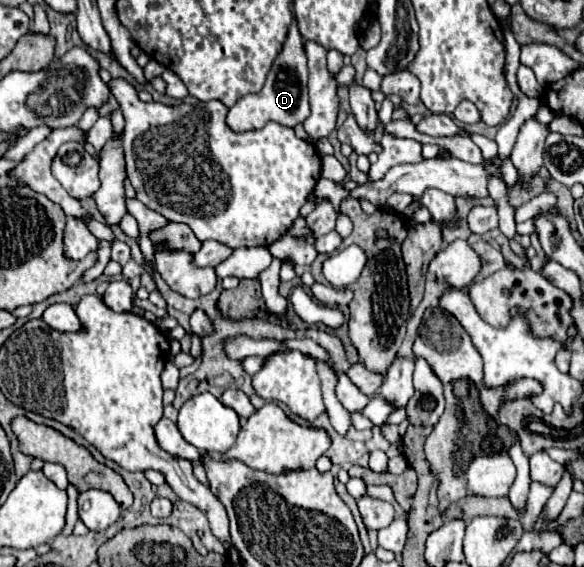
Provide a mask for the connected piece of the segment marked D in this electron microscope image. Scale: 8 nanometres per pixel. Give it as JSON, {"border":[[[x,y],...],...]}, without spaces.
{"border":[[[293,17],[287,41],[283,43],[277,59],[271,65],[271,71],[267,73],[265,85],[257,95],[247,95],[239,99],[227,115],[227,123],[235,131],[247,131],[247,129],[261,129],[267,121],[277,121],[287,127],[295,127],[297,123],[303,123],[309,117],[309,103],[307,103],[307,57],[303,49],[303,37],[297,29],[297,21]]]}

